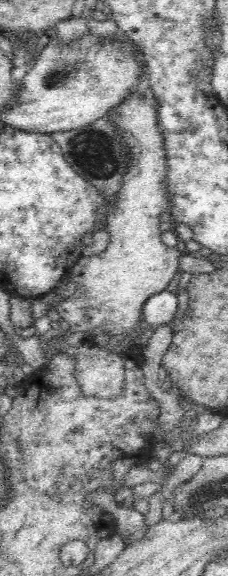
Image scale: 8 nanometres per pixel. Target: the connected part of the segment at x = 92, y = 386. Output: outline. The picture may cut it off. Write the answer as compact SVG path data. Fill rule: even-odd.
M86 345L65 347L53 352L73 357L75 368L73 376L78 381L84 397L103 397L112 399L122 393L124 387L124 358L100 346Z

